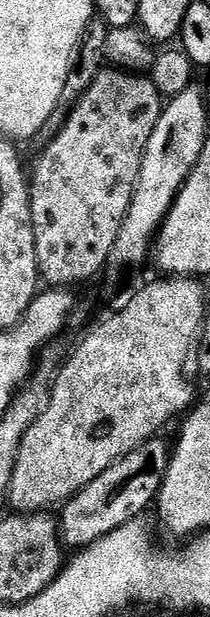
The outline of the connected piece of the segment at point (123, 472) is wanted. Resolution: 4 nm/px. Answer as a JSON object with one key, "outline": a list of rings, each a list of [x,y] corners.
{"outline":[[[160,436],[150,438],[137,450],[123,454],[102,476],[94,476],[86,488],[63,503],[58,514],[58,529],[65,547],[83,548],[102,540],[102,536],[110,536],[110,532],[122,528],[122,524],[137,521],[143,515],[140,513],[159,499],[172,459],[172,446],[162,439]]]}

